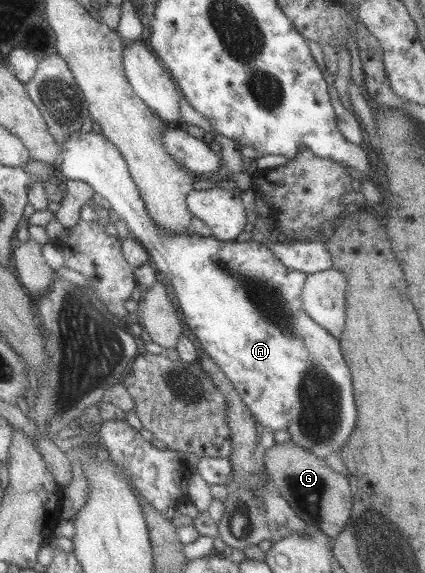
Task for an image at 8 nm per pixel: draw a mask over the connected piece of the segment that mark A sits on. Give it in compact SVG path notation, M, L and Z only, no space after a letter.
M82 129L71 132L68 138L63 140L60 145L59 157L61 158L61 173L66 179L78 179L87 183L89 187L98 195L107 201L108 208L113 209L115 214L125 221L128 227L129 236L136 239L141 246L144 247L148 256L149 262L154 269L159 273L162 280L166 280L166 284L169 285L174 297L177 297L177 303L183 314L183 321L191 330L193 337L198 339L200 347L206 351L207 355L211 356L216 366L225 374L228 381L231 382L231 387L235 389L237 395L249 413L252 414L254 420L266 429L271 431L279 431L279 429L285 429L290 435L290 441L295 445L310 451L315 457L319 459L325 459L329 453L336 453L339 455L343 449L345 443L349 439L353 427L355 427L355 401L353 401L353 391L351 391L351 379L349 379L349 369L341 357L341 348L338 338L333 337L324 327L321 327L309 319L302 309L301 291L304 287L306 274L301 271L293 271L287 269L275 255L268 249L267 245L263 245L261 242L255 242L247 240L244 242L230 241L224 242L215 239L213 236L203 237L199 234L186 233L185 235L179 235L178 233L164 233L158 229L158 227L149 219L147 212L144 208L143 200L139 197L139 192L135 187L134 181L129 175L125 160L122 158L120 151L101 134L89 130L84 132Z

